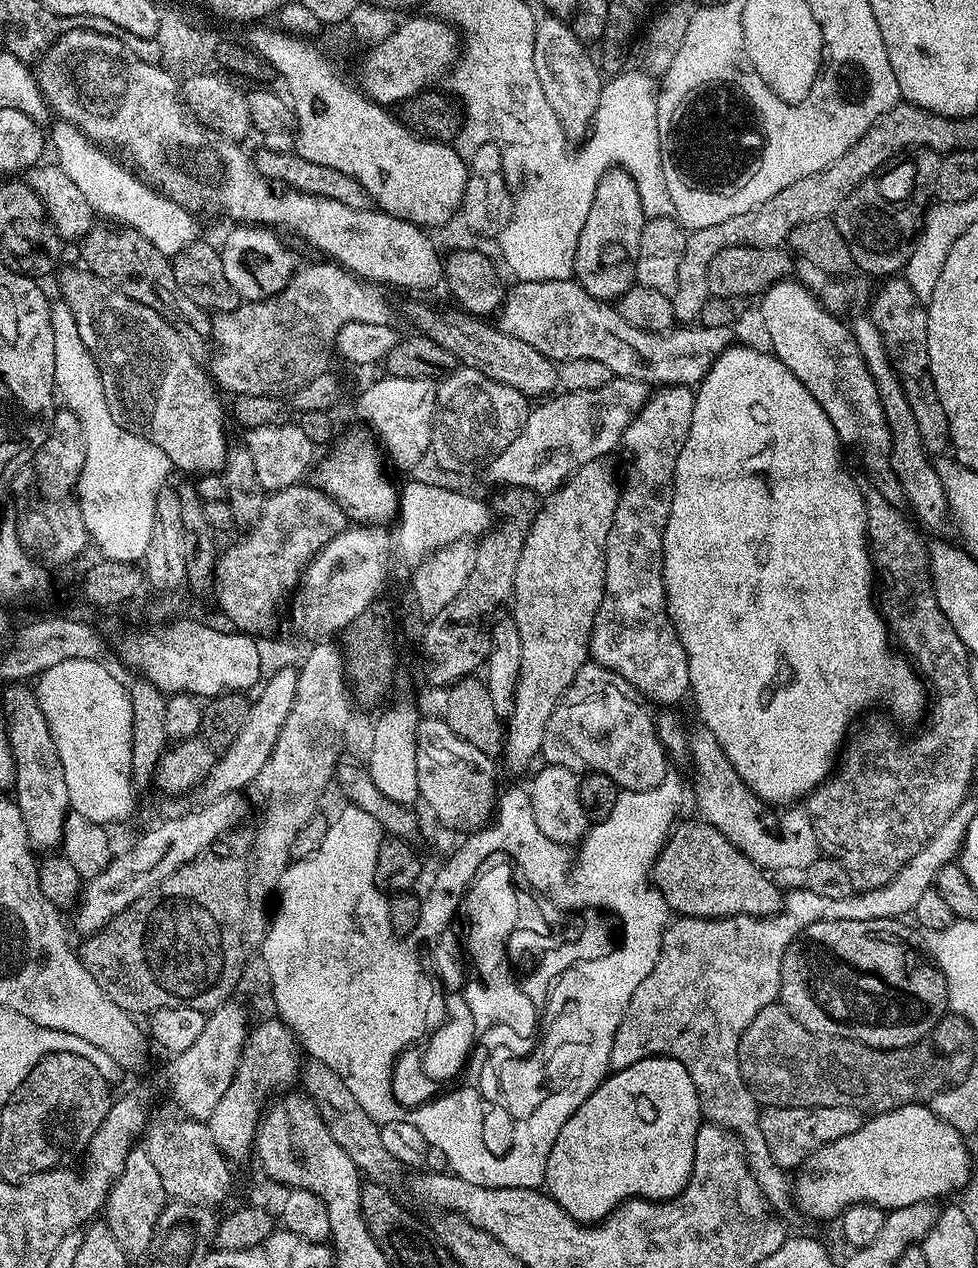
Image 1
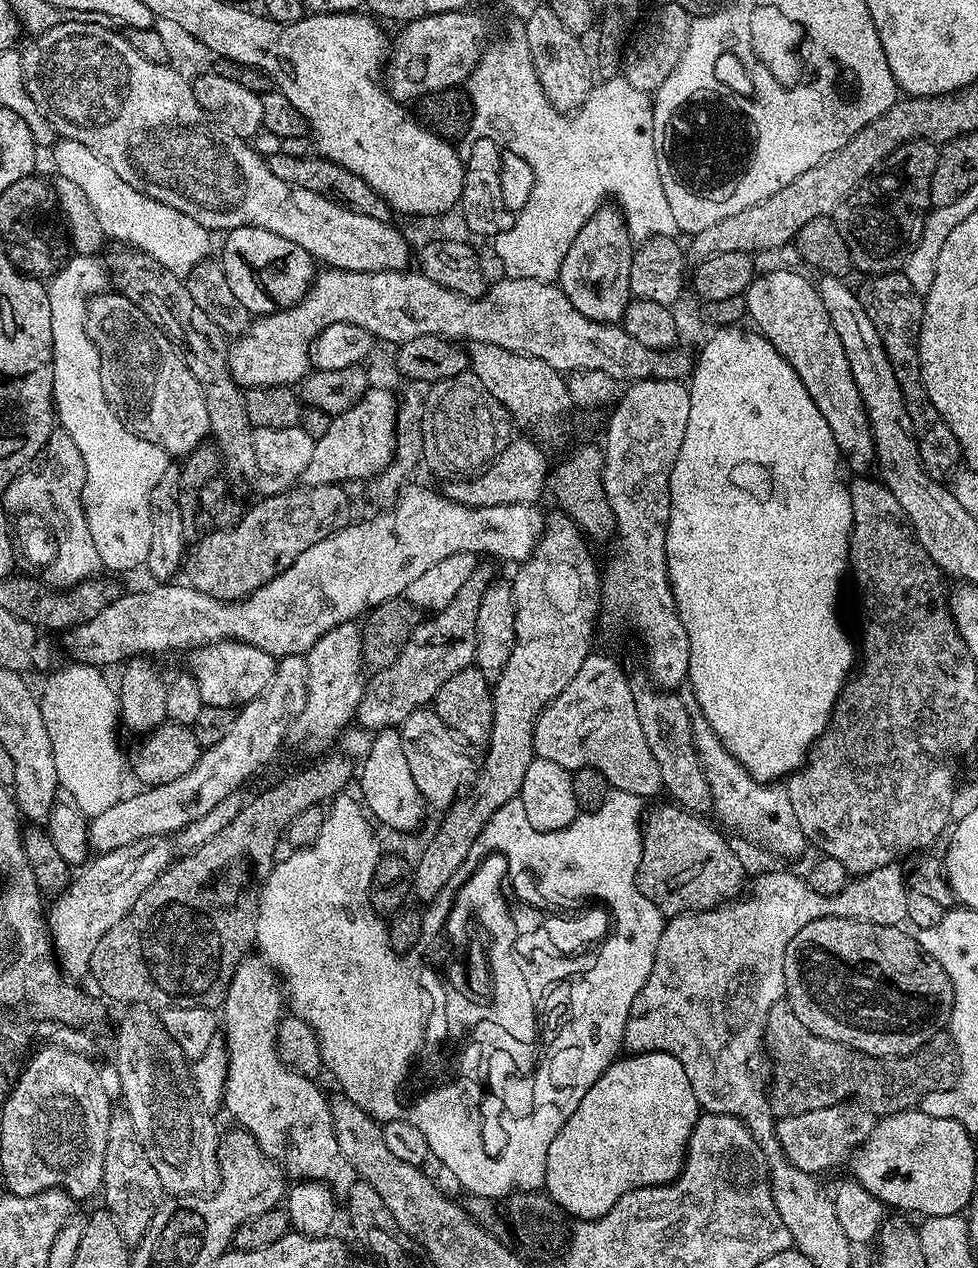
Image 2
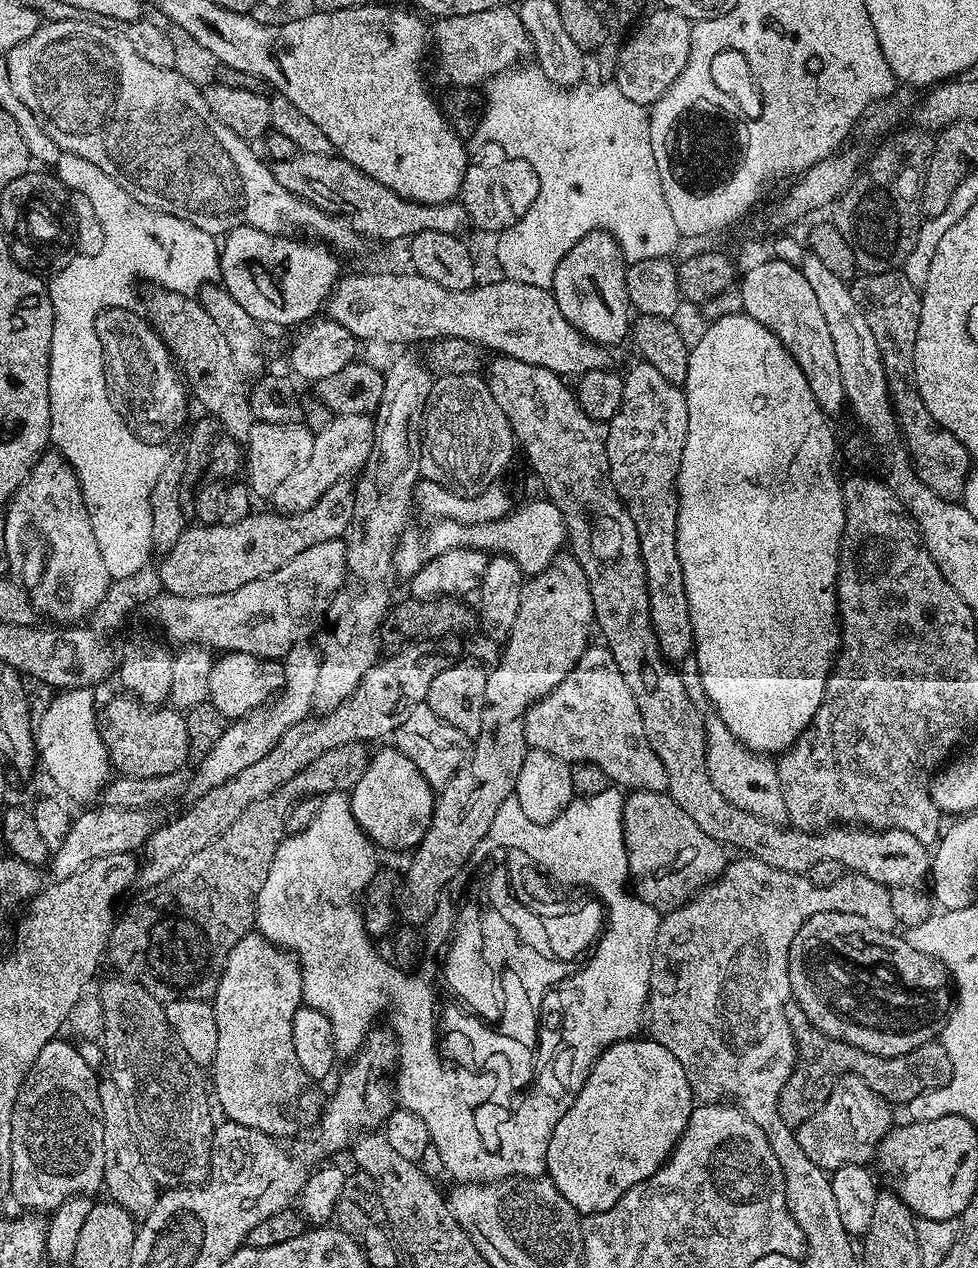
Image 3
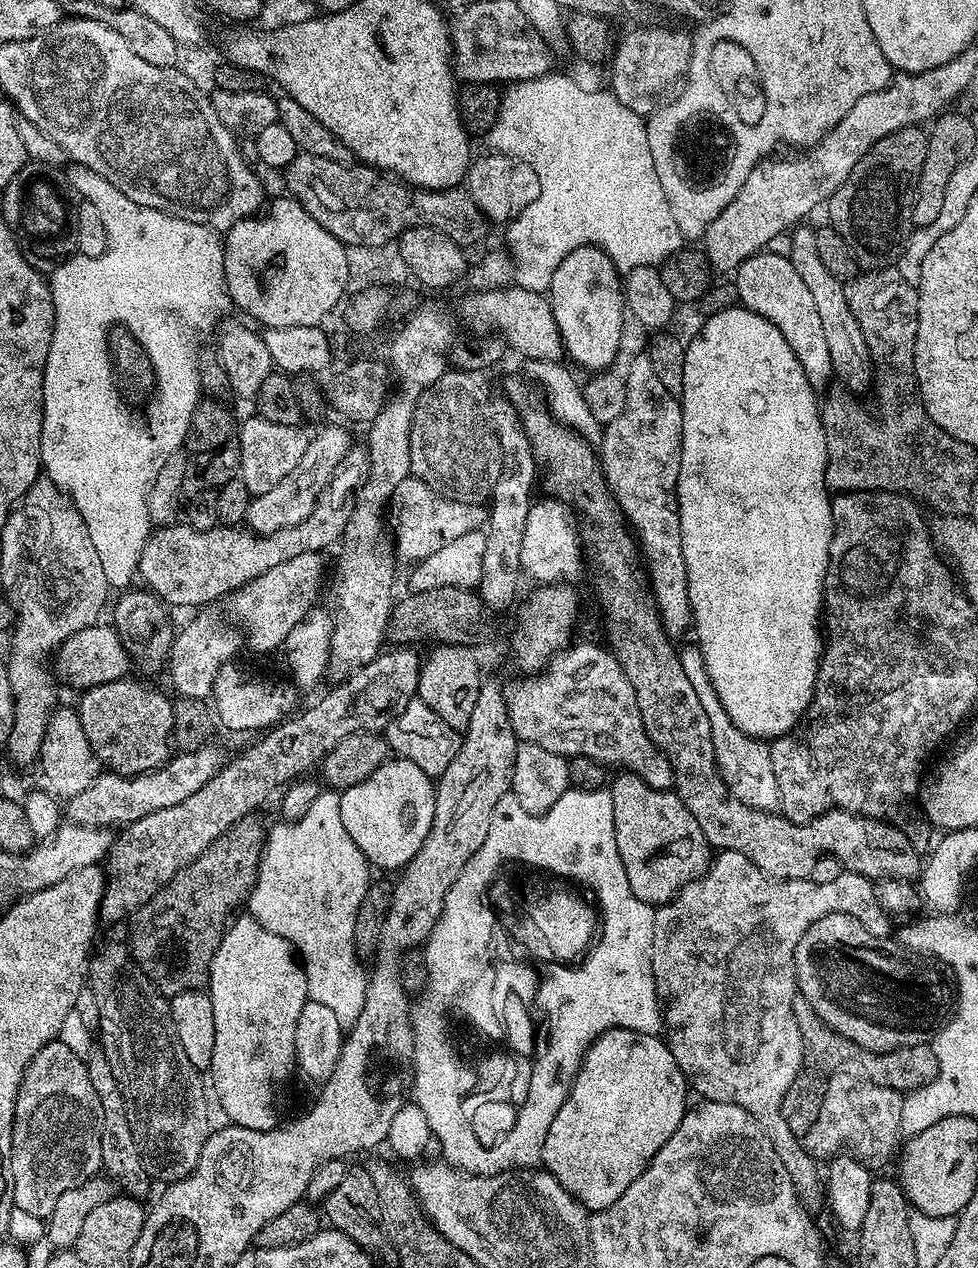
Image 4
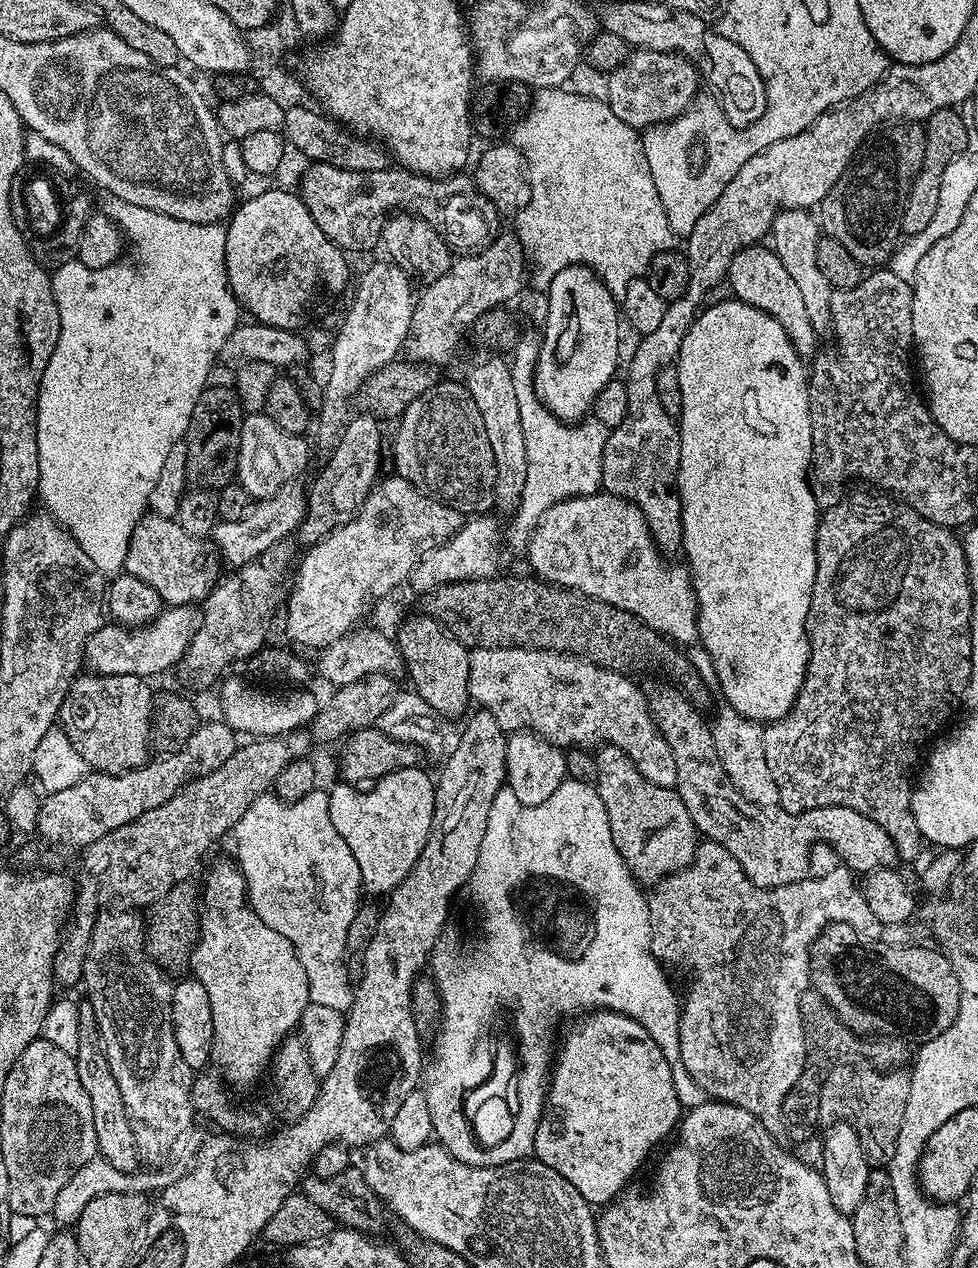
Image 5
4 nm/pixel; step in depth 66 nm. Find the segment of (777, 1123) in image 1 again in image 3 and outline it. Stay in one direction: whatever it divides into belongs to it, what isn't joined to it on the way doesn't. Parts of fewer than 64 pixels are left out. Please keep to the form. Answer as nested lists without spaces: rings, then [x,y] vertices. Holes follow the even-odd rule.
[[[859,1075],[841,1076],[832,1085],[828,1101],[795,1129],[798,1146],[802,1146],[810,1162],[825,1170],[835,1170],[844,1164],[871,1165],[879,1153],[880,1143],[894,1127],[892,1112],[893,1105],[883,1100]]]

